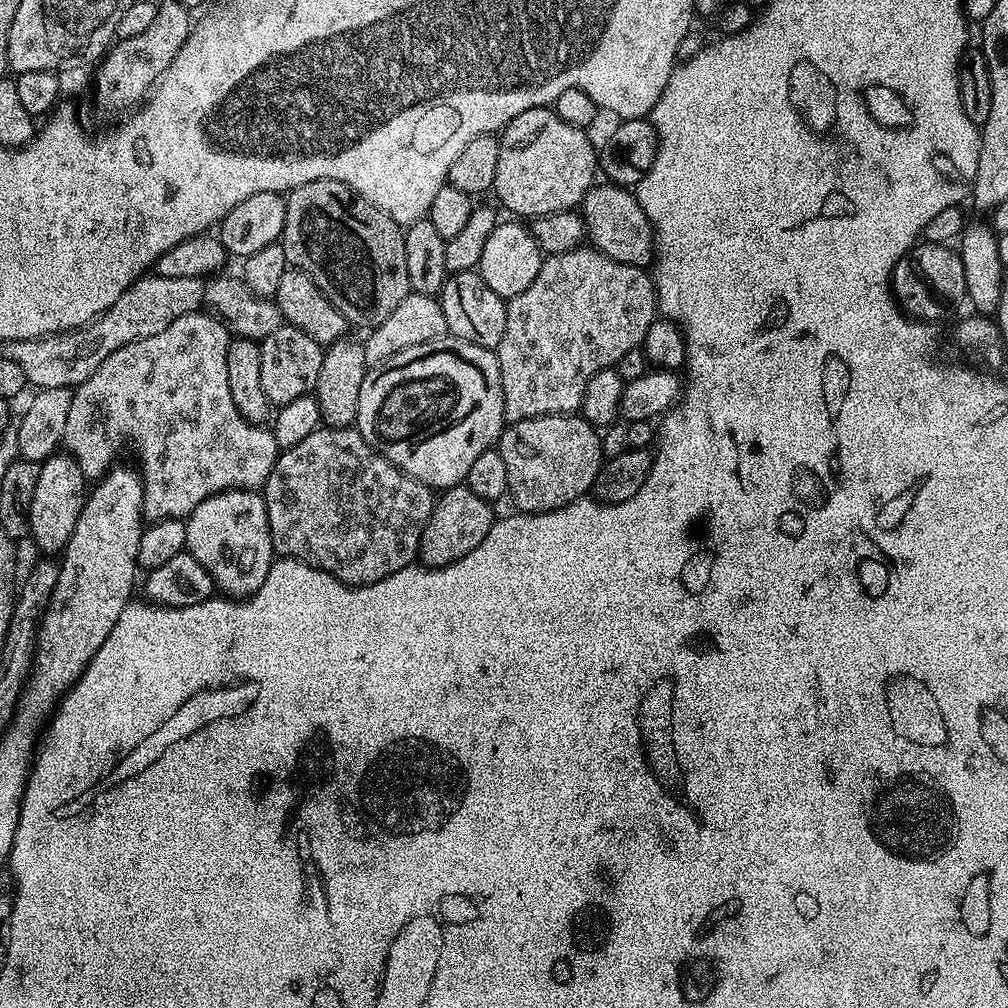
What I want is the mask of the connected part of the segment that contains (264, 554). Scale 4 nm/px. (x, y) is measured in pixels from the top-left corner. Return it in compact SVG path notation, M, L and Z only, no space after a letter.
M232 488L229 492L219 492L203 500L186 518L186 551L198 558L202 566L206 566L206 574L210 574L213 585L220 588L225 597L247 598L253 596L266 582L266 574L274 559L272 539L270 538L270 522L268 508L259 491Z

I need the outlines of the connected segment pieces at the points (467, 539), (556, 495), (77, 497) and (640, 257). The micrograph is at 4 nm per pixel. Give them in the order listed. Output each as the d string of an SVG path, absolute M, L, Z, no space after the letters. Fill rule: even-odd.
M466 486L441 491L422 530L419 563L430 568L445 568L447 564L458 562L458 558L466 558L466 554L470 554L470 550L474 550L474 546L478 546L478 542L490 534L494 519L492 508L489 501L478 498L478 494Z
M569 414L566 416L535 416L529 420L514 420L505 427L504 431L500 433L498 441L498 450L502 454L502 462L506 462L506 482L508 483L508 496L517 504L517 509L520 512L553 512L562 506L566 506L570 502L587 497L587 492L593 491L596 476L600 473L600 466L602 457L600 452L601 433L593 428L583 415Z
M53 454L40 464L38 486L34 486L34 502L30 502L28 530L30 540L44 551L41 553L63 553L64 547L70 542L70 534L74 534L74 526L78 522L78 514L82 514L85 499L86 479L72 455Z
M597 183L585 194L582 205L584 230L591 247L623 264L639 268L651 265L654 260L652 223L646 218L635 191L619 184L603 183Z

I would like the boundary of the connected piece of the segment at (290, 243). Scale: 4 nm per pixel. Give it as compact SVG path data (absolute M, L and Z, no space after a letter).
M307 180L286 196L286 222L282 243L289 265L304 272L330 298L332 305L348 320L349 325L361 324L371 330L386 322L398 302L412 291L410 274L406 274L405 229L363 195L347 188L341 180Z

